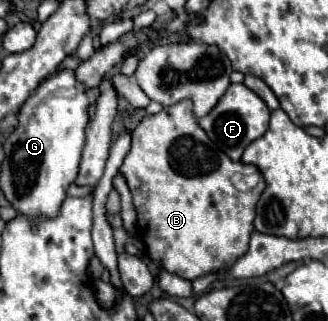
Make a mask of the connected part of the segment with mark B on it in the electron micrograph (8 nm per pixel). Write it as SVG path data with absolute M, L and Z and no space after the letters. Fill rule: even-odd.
M190 100L166 106L158 114L144 116L132 132L132 148L120 170L126 176L138 212L136 234L144 242L146 256L166 272L184 280L196 280L206 274L228 270L248 252L248 240L254 232L256 202L266 182L256 166L234 162L224 152L216 150L216 144L212 144L208 134L200 128Z

